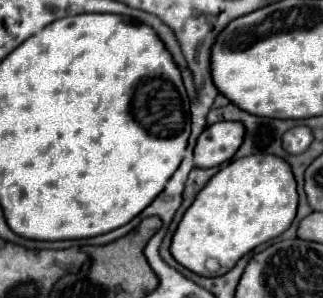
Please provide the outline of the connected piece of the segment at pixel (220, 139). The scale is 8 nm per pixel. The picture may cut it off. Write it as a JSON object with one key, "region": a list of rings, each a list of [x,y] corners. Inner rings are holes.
{"region":[[[217,122],[213,126],[207,126],[195,144],[195,166],[215,168],[231,160],[241,146],[243,130],[245,128],[241,128],[241,124],[233,122]]]}

